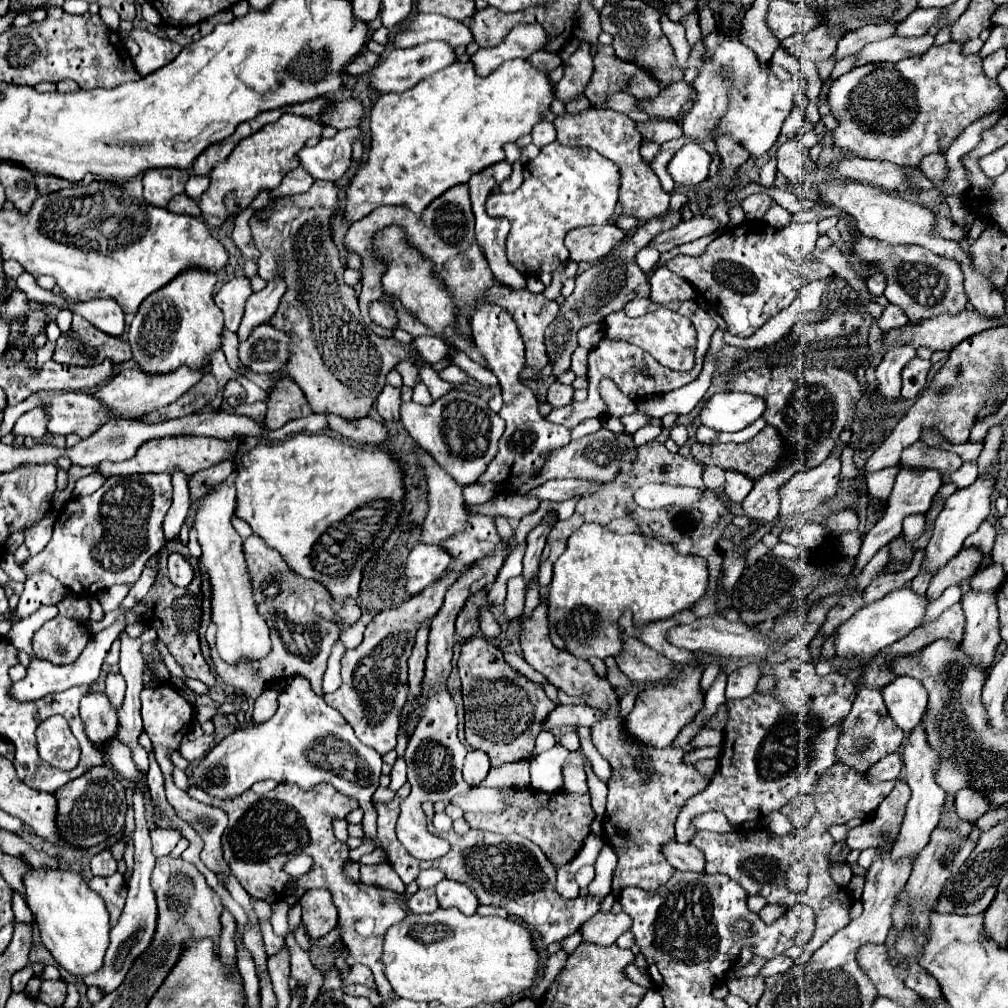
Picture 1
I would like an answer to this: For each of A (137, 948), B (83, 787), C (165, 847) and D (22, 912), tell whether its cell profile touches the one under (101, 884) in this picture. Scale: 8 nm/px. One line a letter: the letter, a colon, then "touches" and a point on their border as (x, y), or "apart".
A: touches (123, 907)
B: apart
C: apart
D: apart

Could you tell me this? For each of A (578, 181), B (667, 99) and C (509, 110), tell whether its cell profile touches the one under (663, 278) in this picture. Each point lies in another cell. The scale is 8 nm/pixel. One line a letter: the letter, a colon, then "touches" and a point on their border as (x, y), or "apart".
A: apart
B: apart
C: apart

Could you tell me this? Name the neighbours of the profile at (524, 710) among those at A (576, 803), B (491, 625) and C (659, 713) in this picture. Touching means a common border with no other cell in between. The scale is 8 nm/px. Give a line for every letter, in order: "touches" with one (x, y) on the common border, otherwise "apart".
A: apart
B: touches (486, 636)
C: apart

